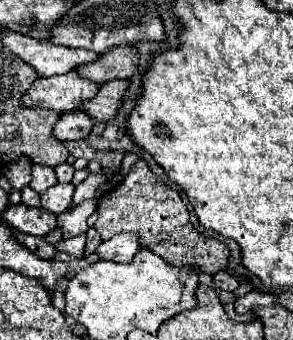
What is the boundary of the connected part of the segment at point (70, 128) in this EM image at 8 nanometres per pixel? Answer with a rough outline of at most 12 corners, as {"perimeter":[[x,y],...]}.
{"perimeter":[[81,110],[65,112],[53,128],[57,140],[83,140],[91,118]]}

